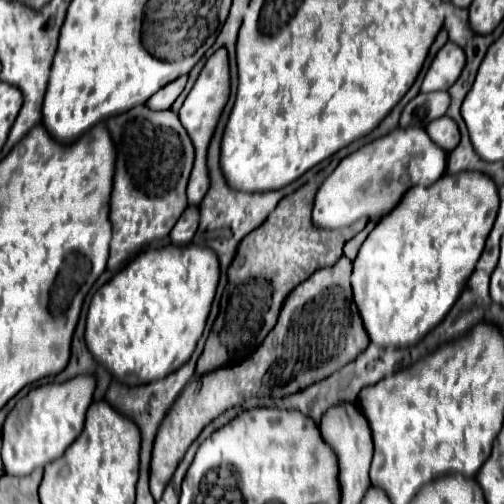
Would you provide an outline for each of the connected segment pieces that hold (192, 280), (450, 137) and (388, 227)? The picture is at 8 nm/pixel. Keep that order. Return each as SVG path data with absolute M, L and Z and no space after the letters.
M167 244L139 254L127 268L99 288L89 304L85 342L91 354L123 384L149 384L179 370L193 354L203 334L215 290L219 284L219 260L207 246Z
M449 116L437 118L431 124L427 124L427 132L429 132L431 140L435 144L439 144L441 148L445 148L447 152L451 152L459 144L459 140L461 140L459 128L457 128L455 120L449 118Z
M481 172L445 174L431 186L413 186L405 192L397 208L383 216L371 230L353 262L353 300L357 300L357 308L365 320L371 342L383 348L413 346L445 318L475 270L497 212L497 186L487 174Z

